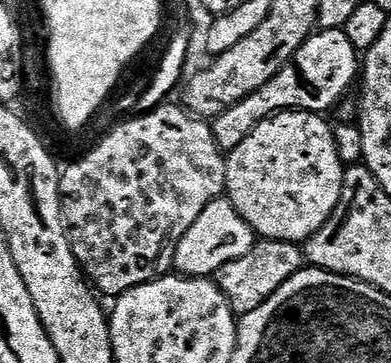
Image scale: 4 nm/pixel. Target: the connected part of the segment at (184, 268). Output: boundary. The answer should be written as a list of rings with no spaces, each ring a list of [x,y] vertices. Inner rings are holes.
[[[219,198],[208,202],[204,206],[204,214],[188,226],[188,234],[180,238],[176,246],[176,258],[174,268],[184,276],[213,277],[224,266],[224,262],[236,262],[236,258],[244,258],[248,250],[252,250],[256,243],[254,231],[250,224],[232,206],[229,198]]]

